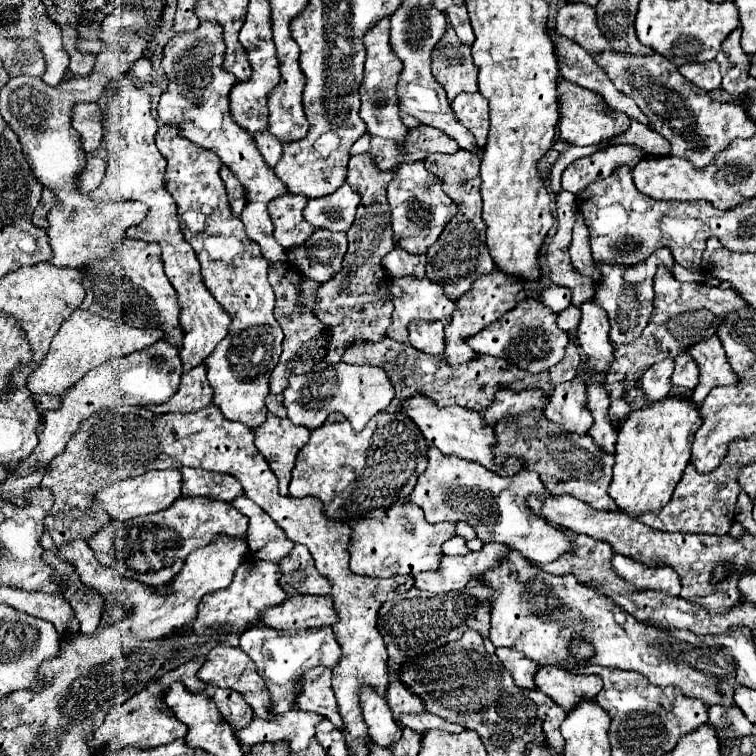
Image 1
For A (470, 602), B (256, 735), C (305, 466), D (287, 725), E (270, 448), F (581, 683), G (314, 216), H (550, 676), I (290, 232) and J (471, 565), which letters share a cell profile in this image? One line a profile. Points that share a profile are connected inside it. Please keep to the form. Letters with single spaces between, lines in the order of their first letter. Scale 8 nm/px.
A
B D
C
E
F H
G
I
J

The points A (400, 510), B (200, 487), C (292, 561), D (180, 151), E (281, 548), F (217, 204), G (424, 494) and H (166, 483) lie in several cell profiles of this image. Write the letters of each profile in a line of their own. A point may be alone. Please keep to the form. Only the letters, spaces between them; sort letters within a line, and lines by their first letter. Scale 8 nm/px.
A
B
C
D F
E
G
H

